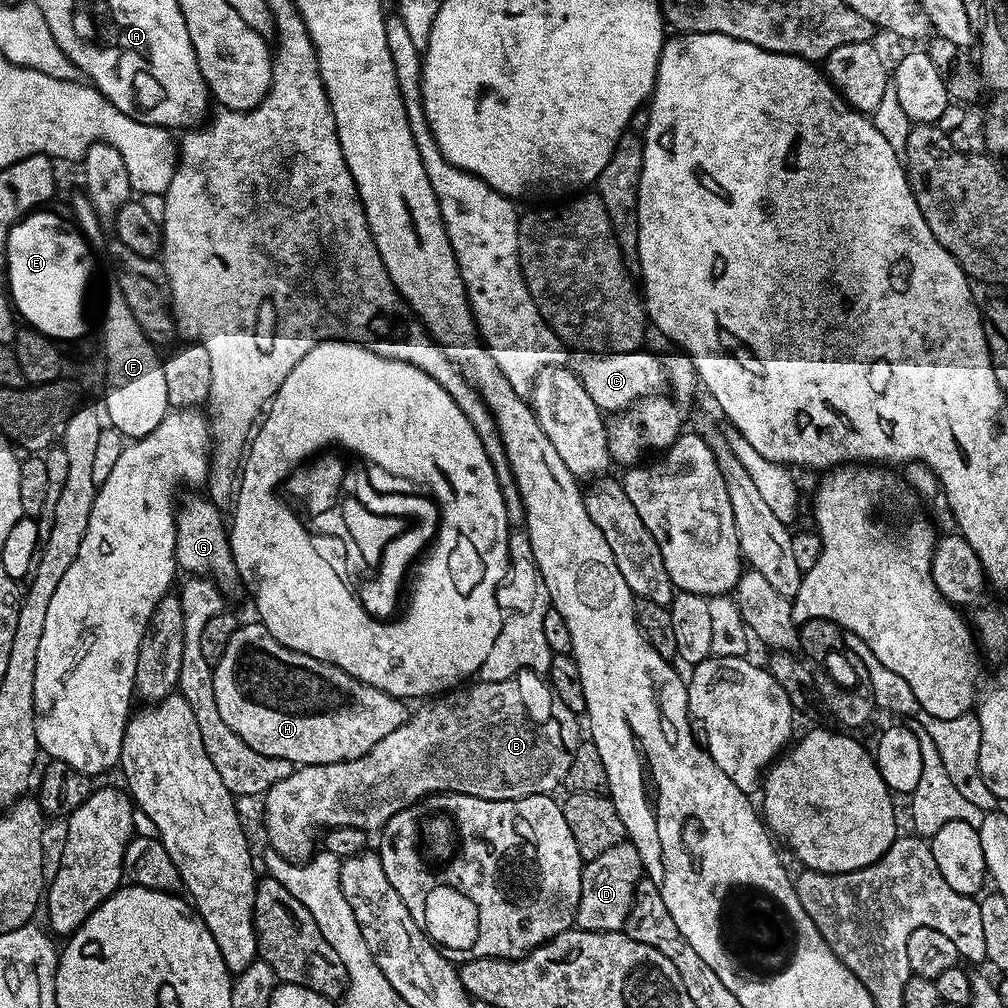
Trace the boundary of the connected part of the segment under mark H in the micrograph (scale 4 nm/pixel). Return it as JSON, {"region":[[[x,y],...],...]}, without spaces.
{"region":[[[259,622],[241,623],[237,627],[234,638],[230,638],[223,654],[215,661],[212,670],[212,689],[214,690],[214,702],[218,702],[218,714],[222,714],[222,722],[226,722],[226,726],[230,726],[230,730],[234,730],[234,734],[238,734],[238,738],[242,738],[242,742],[250,746],[250,750],[258,750],[258,754],[266,754],[270,758],[288,760],[293,766],[333,764],[339,760],[353,760],[359,756],[365,756],[371,748],[378,746],[378,742],[382,742],[382,738],[386,738],[386,734],[391,734],[392,731],[398,730],[398,726],[406,723],[410,715],[409,705],[397,696],[391,696],[366,682],[355,680],[350,674],[346,674],[346,670],[338,670],[338,666],[327,664],[318,658],[310,658],[310,654],[298,654],[282,646],[270,634],[270,630],[266,630],[266,626]]]}

